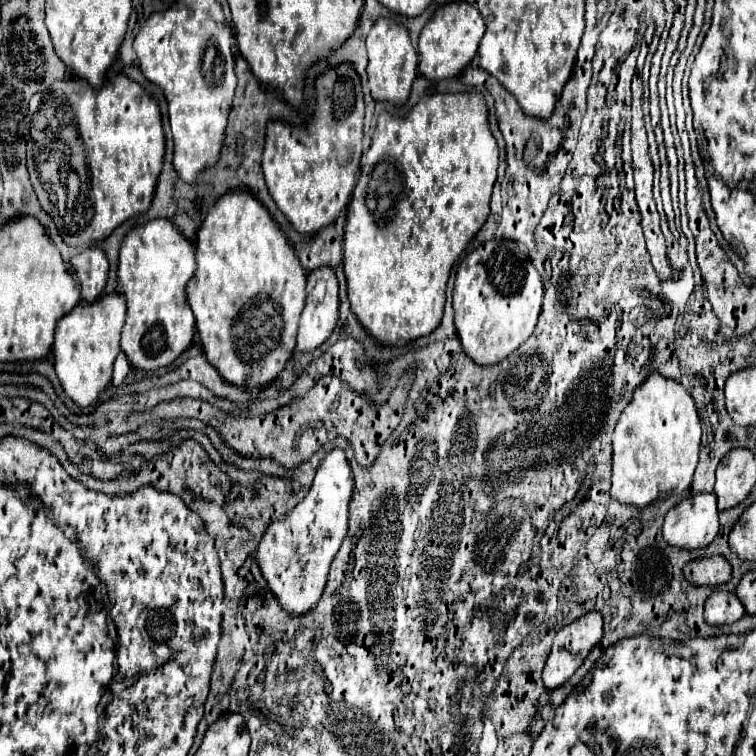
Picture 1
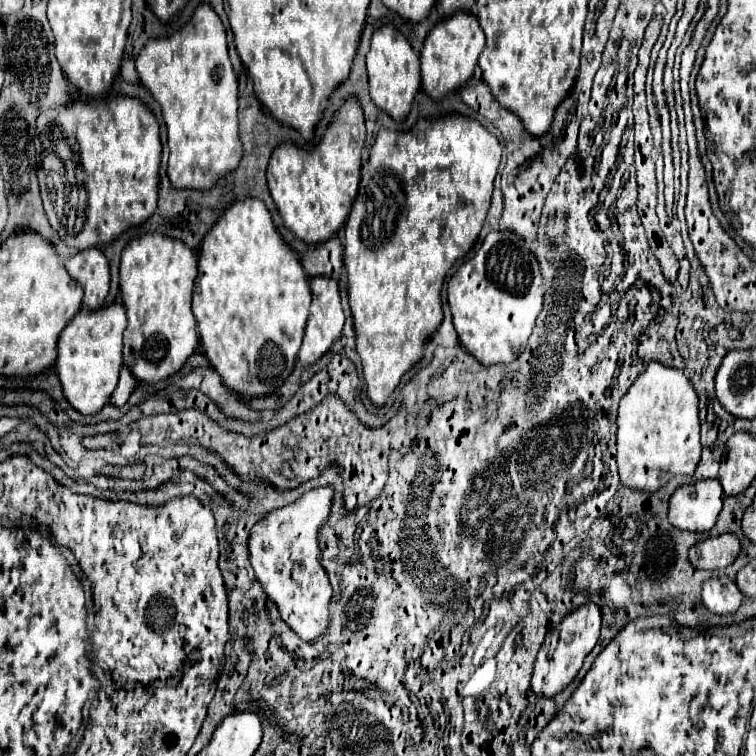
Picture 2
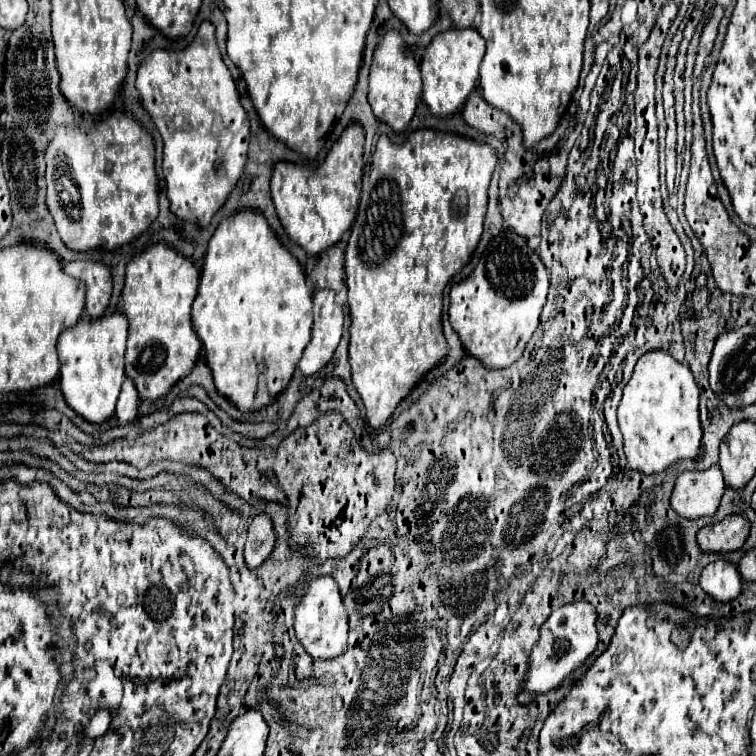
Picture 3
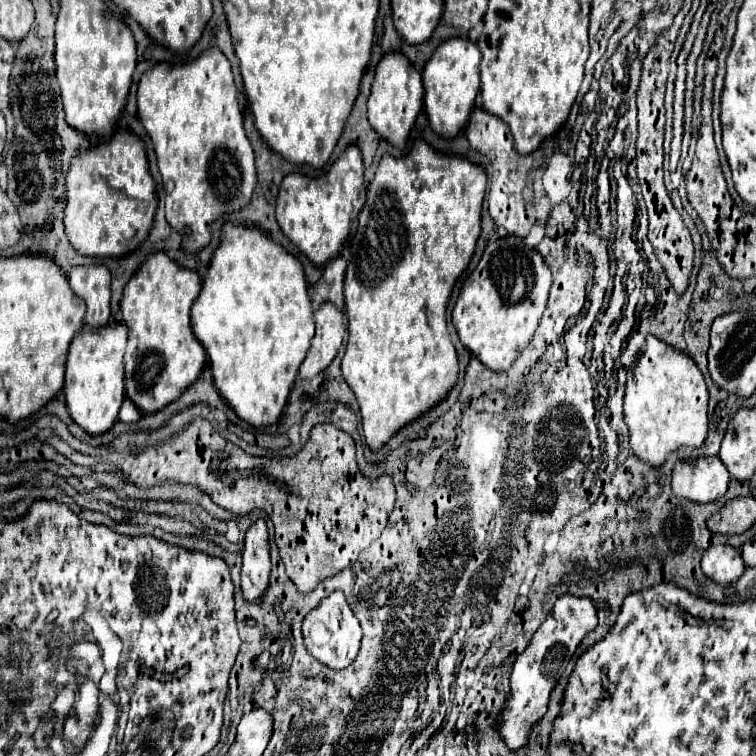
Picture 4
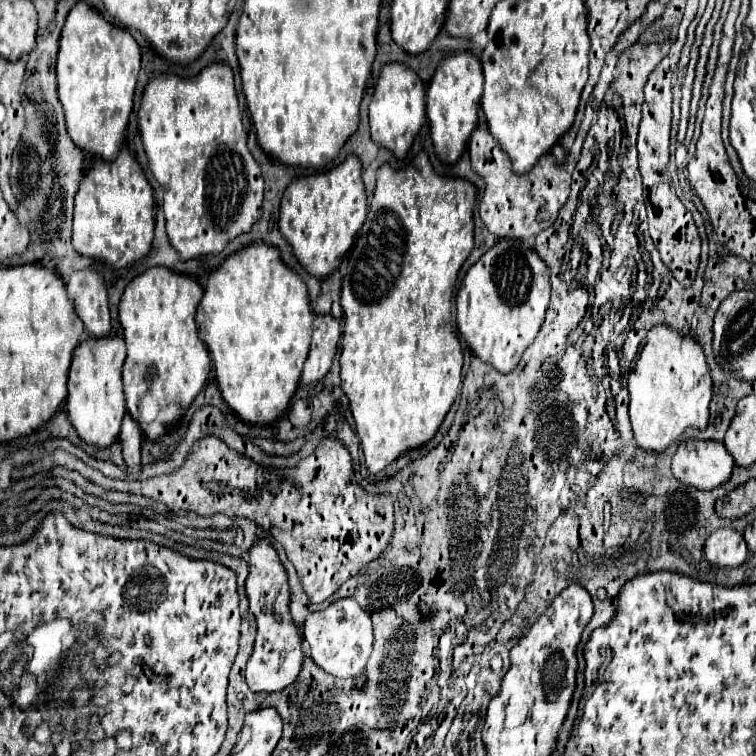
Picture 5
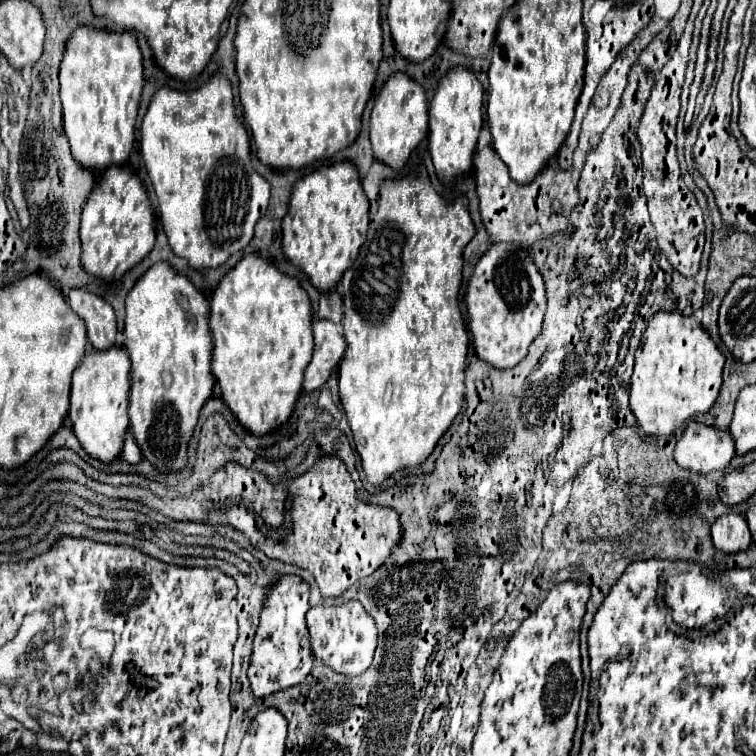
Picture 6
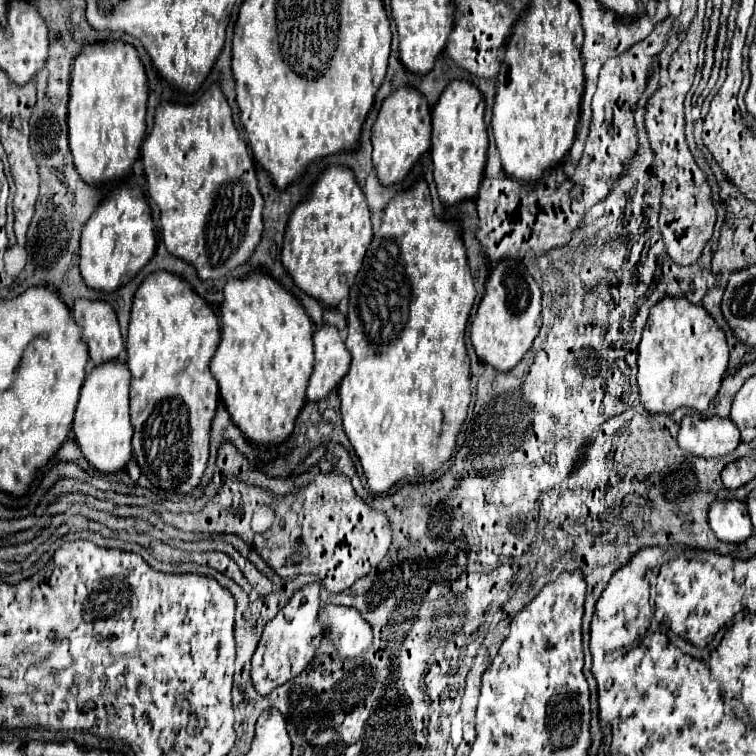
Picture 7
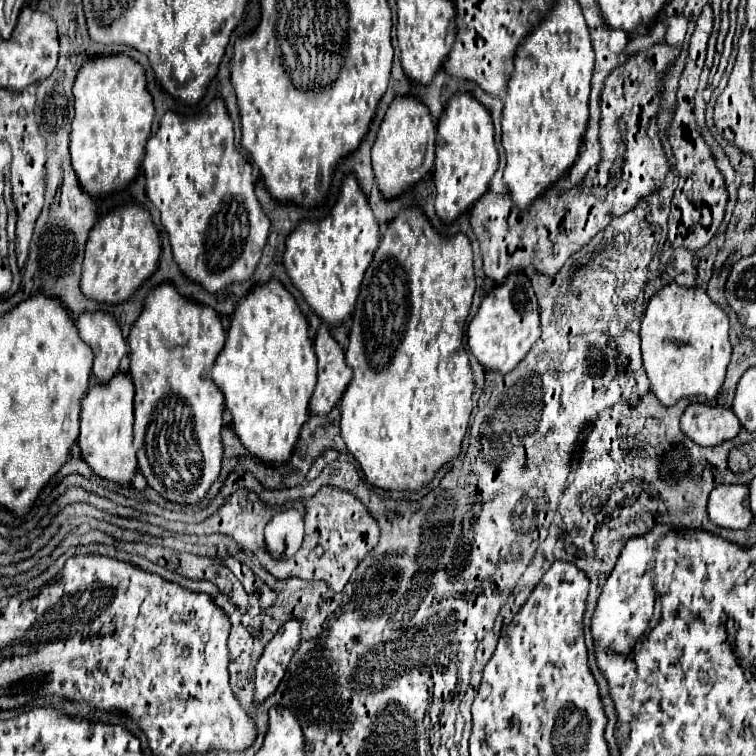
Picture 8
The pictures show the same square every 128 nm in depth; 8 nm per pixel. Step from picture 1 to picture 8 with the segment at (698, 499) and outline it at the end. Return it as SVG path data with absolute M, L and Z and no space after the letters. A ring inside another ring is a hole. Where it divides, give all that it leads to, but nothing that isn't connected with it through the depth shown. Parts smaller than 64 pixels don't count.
M692 402L682 416L680 428L700 446L716 446L734 438L740 432L740 422L732 408Z

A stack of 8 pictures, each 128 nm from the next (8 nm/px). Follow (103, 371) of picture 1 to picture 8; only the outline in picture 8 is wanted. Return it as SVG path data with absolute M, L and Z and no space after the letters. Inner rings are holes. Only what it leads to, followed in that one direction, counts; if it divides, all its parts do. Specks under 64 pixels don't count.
M116 374L108 384L92 384L82 400L80 412L80 450L92 472L114 484L130 484L138 472L134 434L132 434L134 384L128 374Z

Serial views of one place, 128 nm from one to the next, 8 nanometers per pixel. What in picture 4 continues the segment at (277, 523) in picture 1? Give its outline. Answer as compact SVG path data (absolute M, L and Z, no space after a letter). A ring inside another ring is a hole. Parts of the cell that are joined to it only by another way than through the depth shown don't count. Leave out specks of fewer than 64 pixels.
M256 520L246 532L244 542L244 564L242 564L242 594L248 602L264 596L270 582L270 550L268 550L268 530L264 520ZM342 592L330 594L326 600L322 600L322 604L318 608L314 608L312 612L306 614L306 618L302 622L302 634L304 634L304 644L306 644L308 652L316 660L320 660L322 664L326 664L328 668L334 668L334 670L348 668L360 652L362 628Z

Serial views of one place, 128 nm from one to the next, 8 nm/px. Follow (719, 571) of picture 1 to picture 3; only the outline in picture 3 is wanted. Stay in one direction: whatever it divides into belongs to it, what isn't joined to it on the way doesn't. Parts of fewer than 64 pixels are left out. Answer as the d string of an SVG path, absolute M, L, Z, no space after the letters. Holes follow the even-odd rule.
M726 516L716 524L708 524L698 532L698 544L708 552L738 550L750 534L750 520L746 516Z

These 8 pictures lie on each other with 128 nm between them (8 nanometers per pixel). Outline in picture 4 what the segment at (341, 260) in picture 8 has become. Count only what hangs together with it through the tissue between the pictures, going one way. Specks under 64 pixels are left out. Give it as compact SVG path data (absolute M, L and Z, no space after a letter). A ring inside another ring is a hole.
M348 146L334 162L326 176L310 178L302 174L288 174L278 192L276 220L284 236L294 242L314 266L324 266L332 256L340 254L342 244L350 236L352 222L364 208L364 164L358 146Z

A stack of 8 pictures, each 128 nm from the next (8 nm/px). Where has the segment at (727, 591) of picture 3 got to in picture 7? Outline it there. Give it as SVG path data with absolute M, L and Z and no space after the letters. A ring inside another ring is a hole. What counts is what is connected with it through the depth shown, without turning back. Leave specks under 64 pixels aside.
M714 500L710 504L708 524L724 542L744 542L752 534L748 506L740 500Z

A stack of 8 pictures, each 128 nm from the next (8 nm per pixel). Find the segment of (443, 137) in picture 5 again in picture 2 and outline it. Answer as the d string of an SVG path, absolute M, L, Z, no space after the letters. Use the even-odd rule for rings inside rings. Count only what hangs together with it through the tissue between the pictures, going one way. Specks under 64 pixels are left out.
M456 12L454 16L436 24L424 40L424 48L420 54L422 64L422 90L432 100L442 100L448 92L462 88L474 74L480 52L486 48L486 38L480 28L480 22L474 14Z

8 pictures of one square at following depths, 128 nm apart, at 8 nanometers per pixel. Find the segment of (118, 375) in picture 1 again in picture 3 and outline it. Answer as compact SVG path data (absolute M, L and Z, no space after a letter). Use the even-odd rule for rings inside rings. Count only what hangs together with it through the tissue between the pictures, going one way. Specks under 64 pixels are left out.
M126 378L124 384L122 384L122 392L120 392L118 404L116 404L116 418L120 420L120 424L132 422L138 416L138 404L140 404L138 392L136 392L132 380Z

